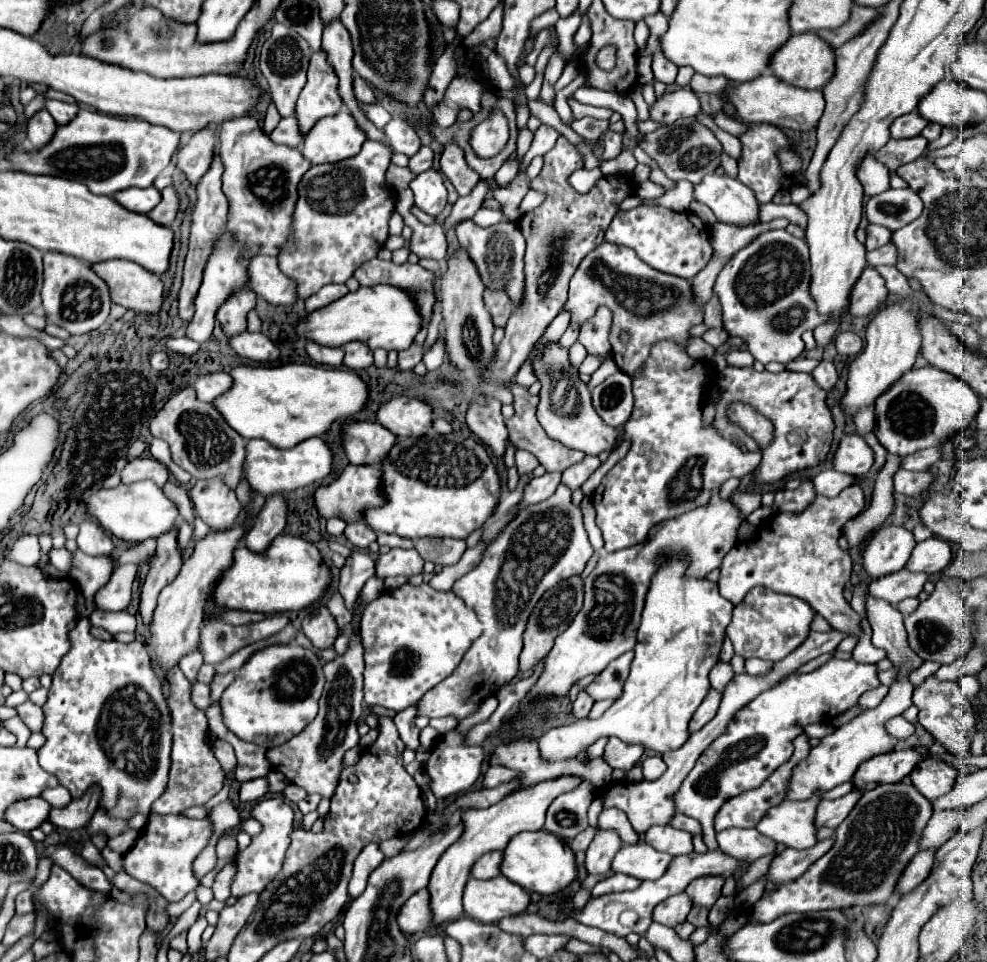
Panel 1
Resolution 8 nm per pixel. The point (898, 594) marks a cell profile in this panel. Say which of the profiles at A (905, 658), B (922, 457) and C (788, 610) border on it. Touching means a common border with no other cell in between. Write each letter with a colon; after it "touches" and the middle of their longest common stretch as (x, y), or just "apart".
A: touches (882, 600)
B: apart
C: apart

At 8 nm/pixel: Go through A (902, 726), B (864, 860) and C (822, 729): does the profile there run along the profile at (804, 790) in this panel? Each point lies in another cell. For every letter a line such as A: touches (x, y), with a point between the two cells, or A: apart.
A: touches (889, 732)
B: apart
C: touches (828, 733)

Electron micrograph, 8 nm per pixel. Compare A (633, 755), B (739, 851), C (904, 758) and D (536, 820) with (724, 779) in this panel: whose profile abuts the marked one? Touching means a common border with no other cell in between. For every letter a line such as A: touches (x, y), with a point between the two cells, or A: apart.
A: apart
B: touches (716, 840)
C: apart
D: apart

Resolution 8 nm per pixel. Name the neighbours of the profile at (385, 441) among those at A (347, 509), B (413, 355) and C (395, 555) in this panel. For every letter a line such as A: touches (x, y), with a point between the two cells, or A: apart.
A: touches (365, 464)
B: apart
C: apart

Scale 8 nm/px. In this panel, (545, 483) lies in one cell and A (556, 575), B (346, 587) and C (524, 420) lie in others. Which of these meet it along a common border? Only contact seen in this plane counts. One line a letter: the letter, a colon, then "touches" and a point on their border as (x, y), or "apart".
A: touches (541, 500)
B: apart
C: touches (554, 471)

